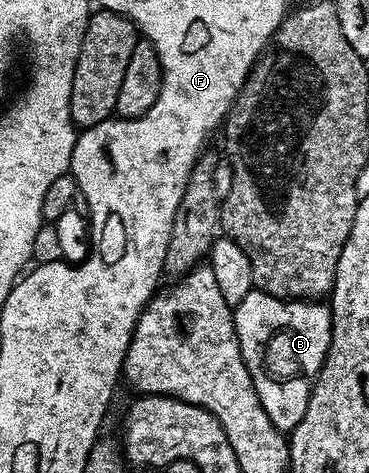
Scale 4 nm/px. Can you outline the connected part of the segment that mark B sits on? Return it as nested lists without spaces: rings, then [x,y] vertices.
[[[255,288],[247,296],[243,296],[241,303],[233,310],[233,323],[241,345],[241,358],[249,370],[263,412],[267,412],[271,424],[275,424],[277,430],[292,432],[307,412],[314,381],[321,373],[321,365],[329,354],[333,335],[332,309],[321,300],[286,300],[264,294],[262,290]]]

